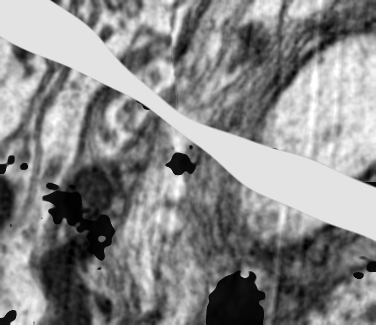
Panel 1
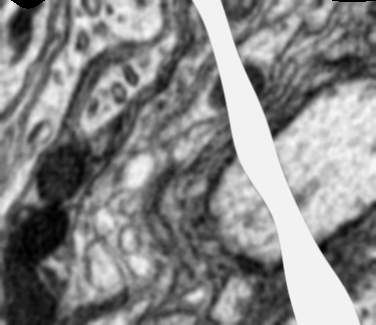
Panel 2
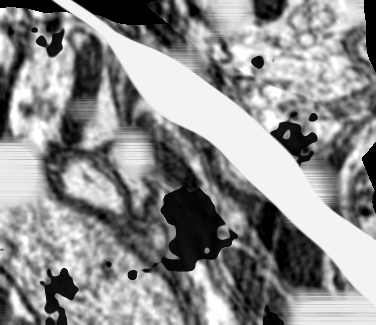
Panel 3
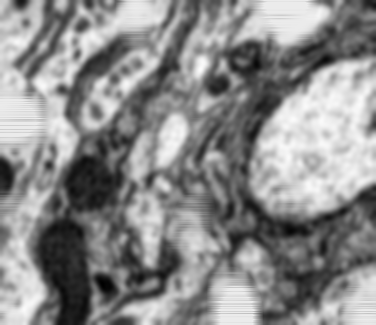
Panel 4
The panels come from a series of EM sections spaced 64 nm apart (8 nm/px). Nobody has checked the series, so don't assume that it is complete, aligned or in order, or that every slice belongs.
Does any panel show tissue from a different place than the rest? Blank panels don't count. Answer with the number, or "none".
3

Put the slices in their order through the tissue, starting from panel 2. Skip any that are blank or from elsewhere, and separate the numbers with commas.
2, 1, 4

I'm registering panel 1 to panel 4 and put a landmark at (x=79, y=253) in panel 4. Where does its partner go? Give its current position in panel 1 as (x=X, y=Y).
(x=81, y=271)

